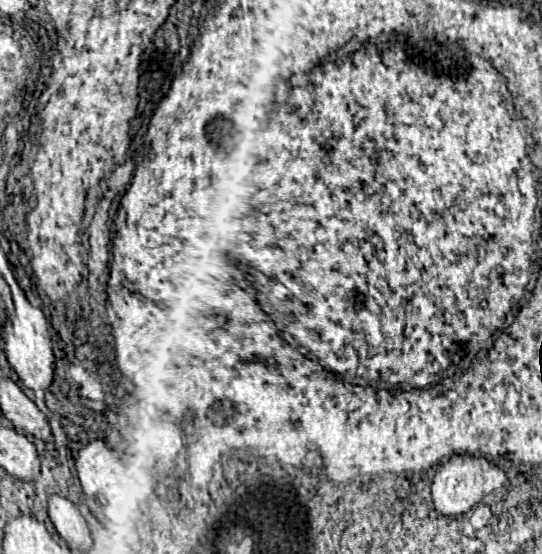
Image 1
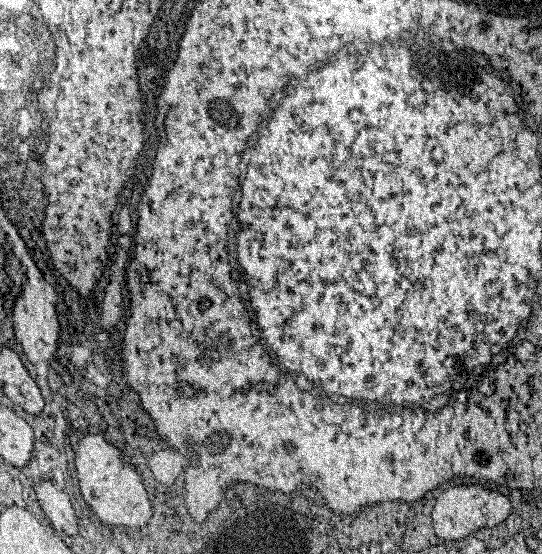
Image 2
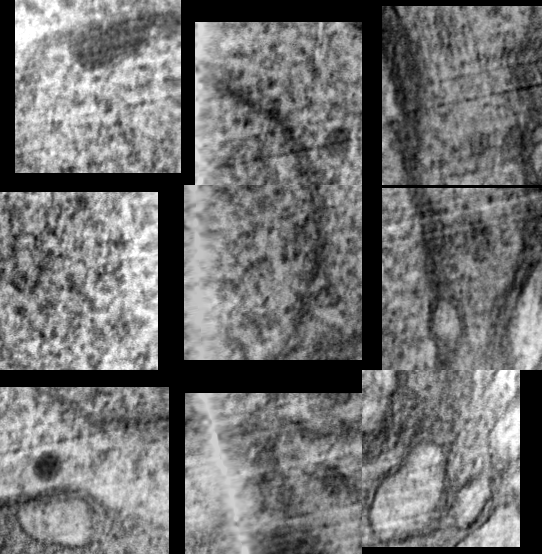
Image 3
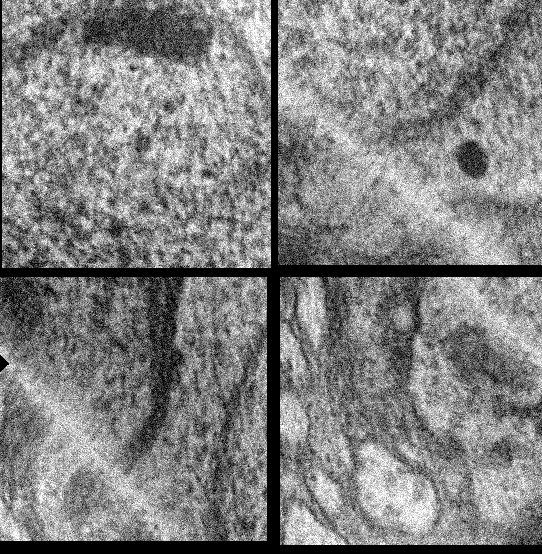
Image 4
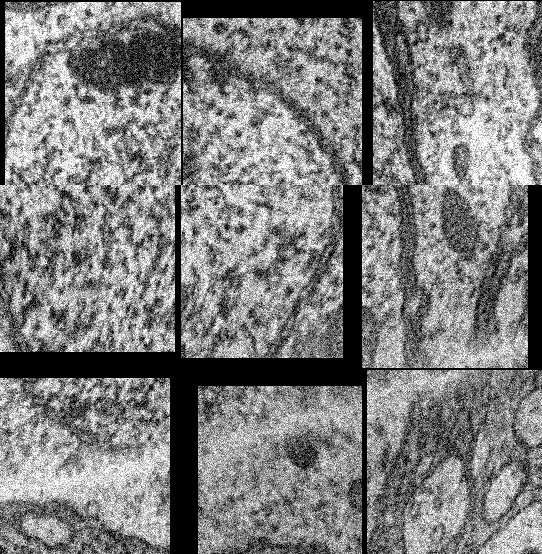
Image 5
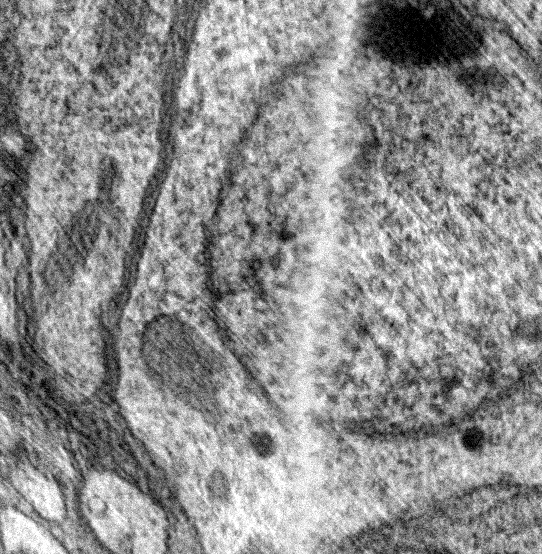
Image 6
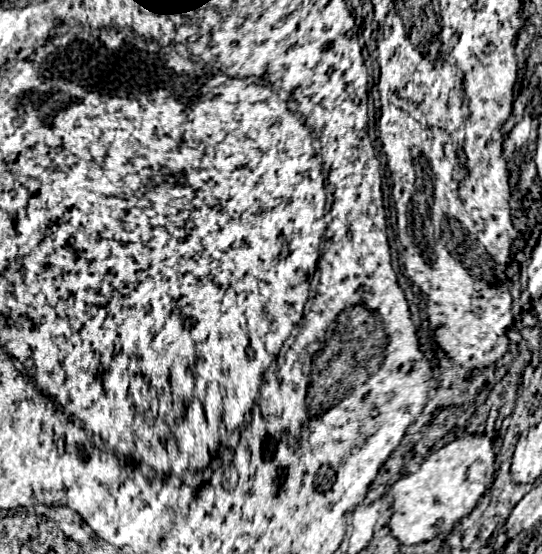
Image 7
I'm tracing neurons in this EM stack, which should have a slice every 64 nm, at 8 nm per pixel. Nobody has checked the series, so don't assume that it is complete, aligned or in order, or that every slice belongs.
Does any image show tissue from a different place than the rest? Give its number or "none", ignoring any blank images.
none

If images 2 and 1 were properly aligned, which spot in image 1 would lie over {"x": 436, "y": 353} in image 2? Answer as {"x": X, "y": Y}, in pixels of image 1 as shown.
{"x": 442, "y": 341}

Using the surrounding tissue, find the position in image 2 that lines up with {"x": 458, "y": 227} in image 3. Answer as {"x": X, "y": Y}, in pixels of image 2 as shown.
{"x": 104, "y": 213}

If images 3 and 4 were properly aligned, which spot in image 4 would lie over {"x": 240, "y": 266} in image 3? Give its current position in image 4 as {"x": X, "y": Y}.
{"x": 18, "y": 249}

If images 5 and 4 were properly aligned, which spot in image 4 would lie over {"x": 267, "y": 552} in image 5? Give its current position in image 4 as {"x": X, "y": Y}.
{"x": 303, "y": 245}

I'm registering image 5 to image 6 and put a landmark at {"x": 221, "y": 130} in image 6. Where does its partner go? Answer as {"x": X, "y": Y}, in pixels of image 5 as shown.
{"x": 351, "y": 138}

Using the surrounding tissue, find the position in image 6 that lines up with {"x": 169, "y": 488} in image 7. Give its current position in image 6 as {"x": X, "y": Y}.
{"x": 378, "y": 444}

